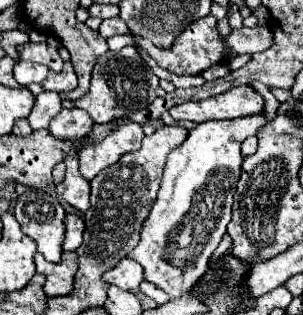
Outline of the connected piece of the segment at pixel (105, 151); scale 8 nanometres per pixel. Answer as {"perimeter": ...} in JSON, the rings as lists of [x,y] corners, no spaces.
{"perimeter":[[[137,122],[119,124],[111,130],[103,140],[91,142],[79,150],[79,166],[81,176],[85,180],[93,180],[103,168],[115,164],[123,154],[141,148],[143,128]]]}

